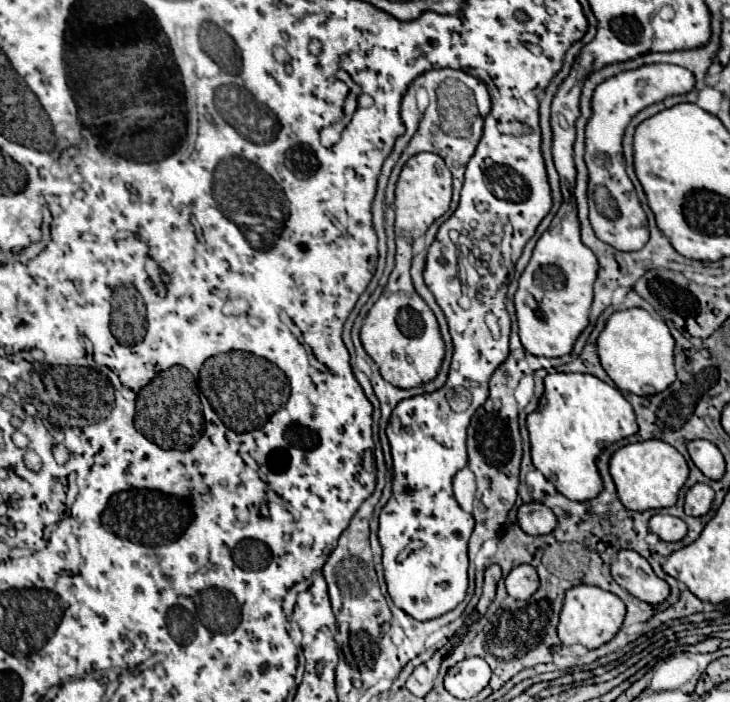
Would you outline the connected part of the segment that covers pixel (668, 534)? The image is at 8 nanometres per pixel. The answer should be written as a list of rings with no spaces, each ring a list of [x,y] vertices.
[[[654,514],[650,518],[650,532],[654,532],[664,542],[678,542],[686,536],[688,528],[684,520],[670,514]]]

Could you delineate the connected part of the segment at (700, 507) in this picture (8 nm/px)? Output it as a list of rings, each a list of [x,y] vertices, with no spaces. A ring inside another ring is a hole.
[[[694,484],[684,502],[684,510],[688,516],[704,516],[714,500],[714,490],[708,484]]]

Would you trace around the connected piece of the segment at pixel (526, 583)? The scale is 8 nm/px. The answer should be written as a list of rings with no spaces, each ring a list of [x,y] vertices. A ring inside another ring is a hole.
[[[528,564],[516,566],[506,576],[506,590],[516,600],[528,600],[536,592],[536,588],[538,588],[538,574]]]

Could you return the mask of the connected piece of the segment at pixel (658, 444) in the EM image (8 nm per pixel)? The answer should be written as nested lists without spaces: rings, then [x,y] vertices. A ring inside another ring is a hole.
[[[662,440],[634,442],[622,446],[610,460],[610,474],[614,478],[618,498],[628,510],[652,510],[674,506],[680,494],[680,488],[688,480],[688,464],[684,456],[670,444]]]

